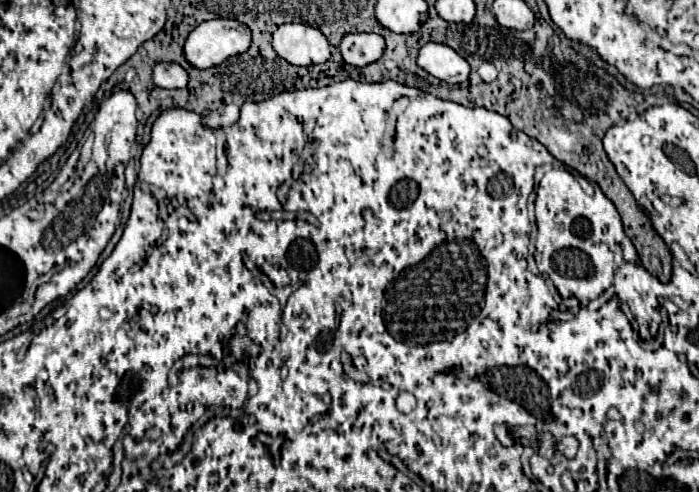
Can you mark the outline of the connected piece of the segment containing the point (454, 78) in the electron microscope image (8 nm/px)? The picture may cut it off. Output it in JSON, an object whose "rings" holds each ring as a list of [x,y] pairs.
{"rings":[[[428,42],[420,48],[418,66],[448,84],[460,84],[468,80],[470,74],[470,66],[460,54],[456,54],[450,46],[436,42]]]}

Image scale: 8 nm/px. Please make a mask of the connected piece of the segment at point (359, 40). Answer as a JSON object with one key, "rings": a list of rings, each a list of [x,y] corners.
{"rings":[[[346,34],[340,44],[340,52],[344,56],[344,62],[350,66],[366,66],[384,54],[384,38],[380,34]]]}

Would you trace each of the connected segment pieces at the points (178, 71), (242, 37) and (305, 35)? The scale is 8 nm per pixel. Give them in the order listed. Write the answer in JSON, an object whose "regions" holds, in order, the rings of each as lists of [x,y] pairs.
{"regions":[[[[160,62],[154,66],[154,84],[160,88],[186,88],[188,72],[176,62]]],[[[208,20],[196,26],[184,44],[188,62],[196,68],[212,68],[250,48],[250,28],[238,20]]],[[[282,24],[274,32],[274,50],[296,66],[322,64],[330,58],[326,36],[318,28],[306,24]]]]}

